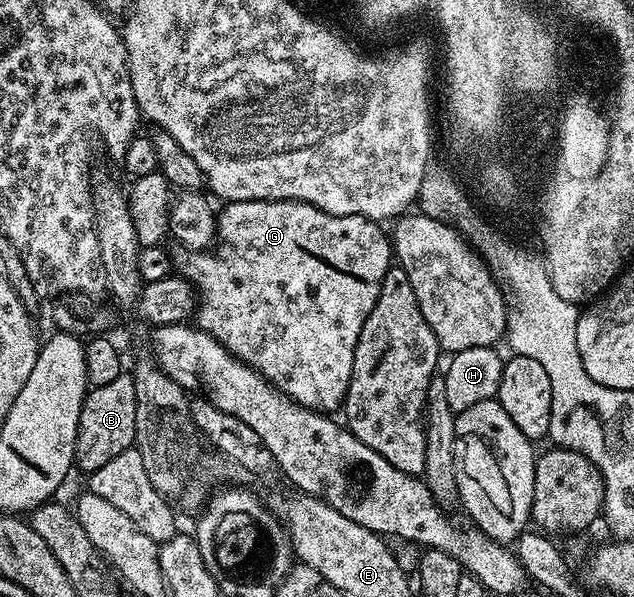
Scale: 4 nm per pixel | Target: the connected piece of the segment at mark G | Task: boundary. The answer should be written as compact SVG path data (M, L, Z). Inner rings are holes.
M284 198L275 200L243 200L242 202L225 202L220 207L217 216L217 238L215 251L209 250L187 250L177 248L172 251L173 270L180 277L186 278L193 286L197 295L195 307L195 322L200 330L207 332L227 352L231 352L234 358L247 364L255 372L262 374L280 394L285 394L292 402L300 406L306 406L308 410L318 412L333 412L342 405L345 393L351 380L351 368L355 364L355 344L359 344L359 332L363 332L363 324L367 316L371 316L371 308L375 308L375 300L379 300L379 288L383 284L383 276L389 270L394 261L391 238L383 231L382 223L372 222L363 216L339 216L328 214L317 206L306 202L291 202Z

